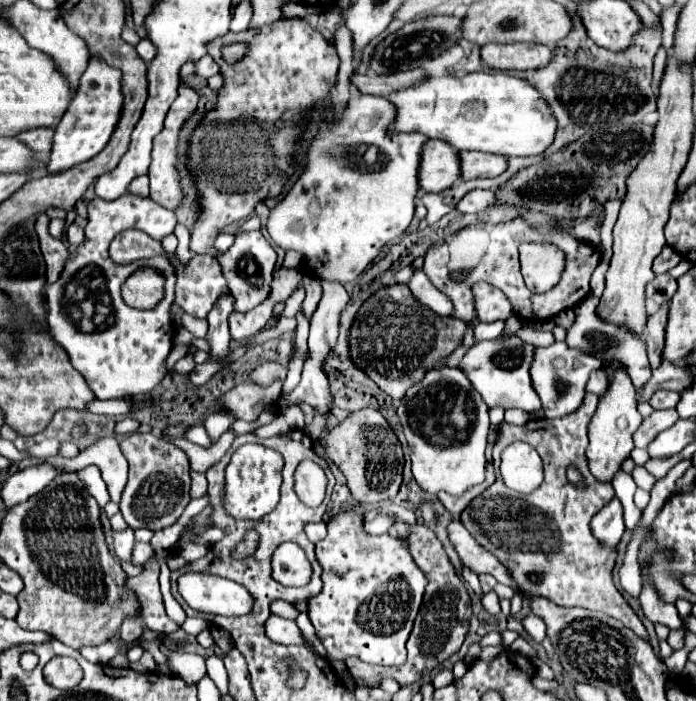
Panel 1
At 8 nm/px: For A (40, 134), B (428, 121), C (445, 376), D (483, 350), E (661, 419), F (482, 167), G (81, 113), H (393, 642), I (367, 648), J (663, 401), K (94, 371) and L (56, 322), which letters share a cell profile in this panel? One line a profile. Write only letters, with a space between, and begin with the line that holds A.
A
B
C
D
E
F
G
H I
J
K L

